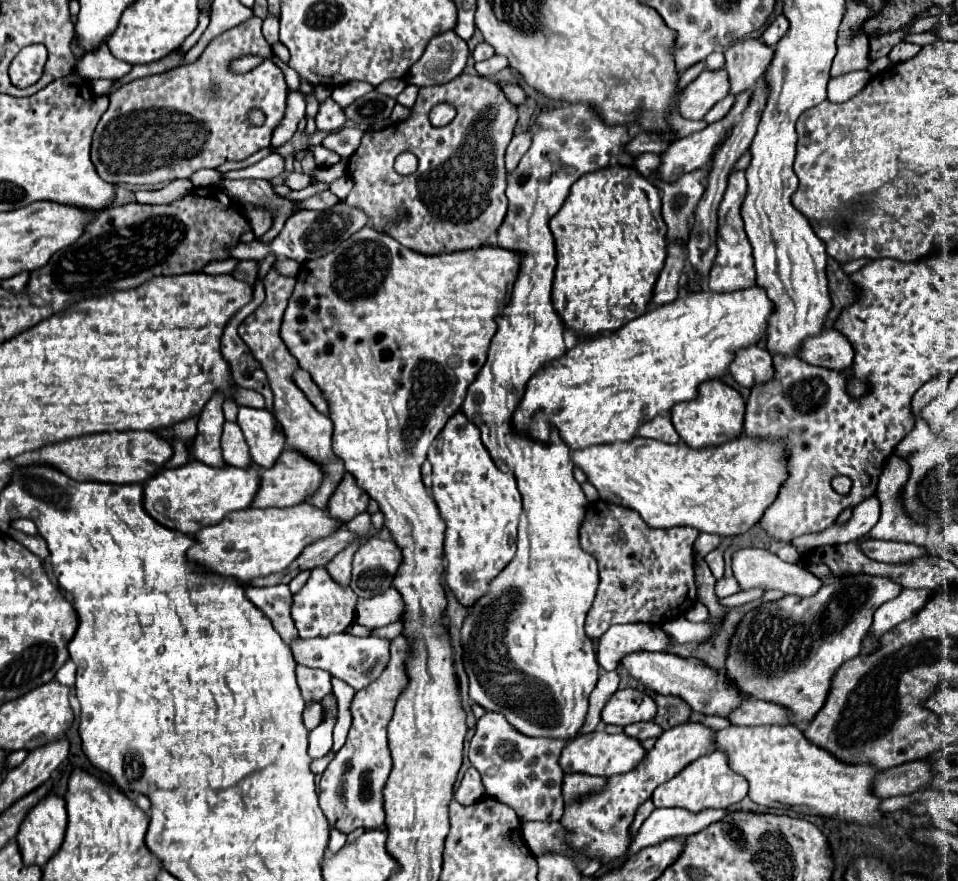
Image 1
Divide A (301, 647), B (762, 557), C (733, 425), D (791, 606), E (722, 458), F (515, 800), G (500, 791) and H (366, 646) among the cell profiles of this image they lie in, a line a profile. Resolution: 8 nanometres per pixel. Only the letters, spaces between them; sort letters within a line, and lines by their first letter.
A H
B
C
D
E
F G

